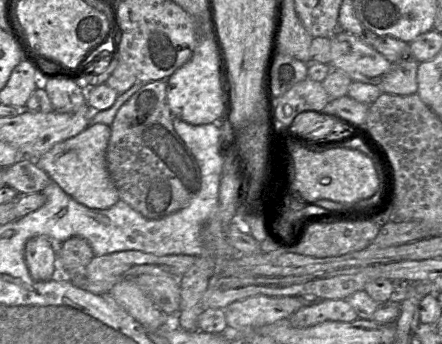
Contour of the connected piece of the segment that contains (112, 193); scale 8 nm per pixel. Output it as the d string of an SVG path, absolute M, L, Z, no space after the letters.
M91 123L76 136L57 143L48 152L34 159L35 163L78 203L92 209L108 209L120 200L119 191L106 164L110 135L110 125Z

